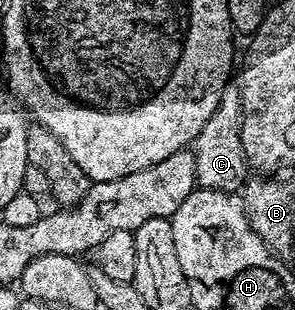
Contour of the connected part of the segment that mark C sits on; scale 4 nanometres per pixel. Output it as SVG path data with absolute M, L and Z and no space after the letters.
M227 85L222 91L212 117L204 121L204 129L194 138L192 150L196 161L197 186L203 191L228 191L238 193L246 186L248 164L240 141L242 124L242 93L237 86Z

